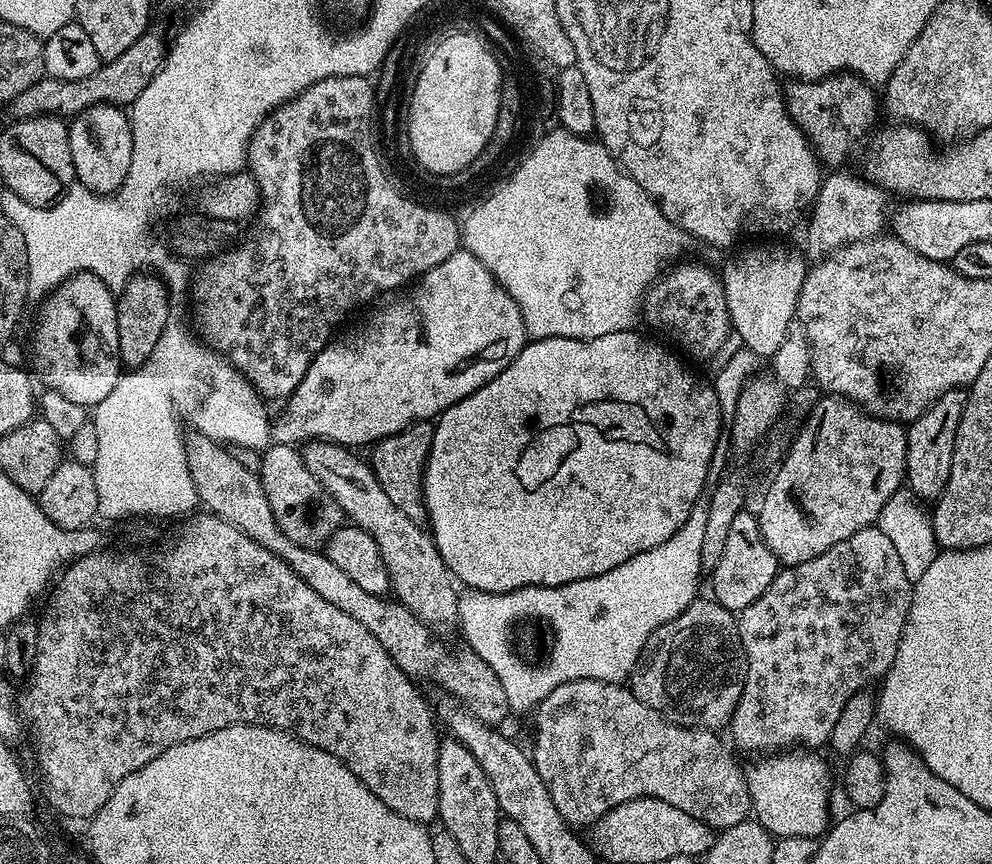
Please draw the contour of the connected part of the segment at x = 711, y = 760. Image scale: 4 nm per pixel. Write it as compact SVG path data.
M568 680L562 686L550 690L550 694L536 705L536 737L532 740L530 755L538 774L554 798L554 806L570 826L591 826L611 808L622 802L637 800L643 796L658 798L686 810L690 818L698 818L714 830L738 826L749 819L752 799L742 768L736 765L728 753L729 745L719 740L715 731L707 728L686 728L666 719L658 710L650 710L623 683L607 684L601 680Z

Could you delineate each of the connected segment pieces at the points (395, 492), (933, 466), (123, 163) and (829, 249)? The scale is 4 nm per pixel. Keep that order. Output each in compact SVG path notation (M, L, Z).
M420 420L396 435L377 441L370 448L372 472L378 478L382 490L390 497L390 502L402 510L402 514L409 516L418 525L423 525L428 519L428 512L424 509L424 466L428 463L434 428L431 421Z
M961 389L947 392L907 425L906 484L920 502L934 502L942 490L946 490L946 478L950 478L950 462L954 458L954 438L965 408L965 398Z
M95 104L80 115L71 117L68 124L68 141L79 184L101 194L115 194L123 186L132 157L132 126L129 113L123 107L114 104Z
M832 170L823 177L820 182L820 192L816 195L814 203L811 205L810 213L812 217L808 220L808 252L812 258L823 258L829 254L835 254L847 244L857 244L860 240L870 240L881 235L886 221L890 216L888 210L889 193L882 188L877 188L875 184L869 182L863 175L855 176L852 172L840 172L844 170Z

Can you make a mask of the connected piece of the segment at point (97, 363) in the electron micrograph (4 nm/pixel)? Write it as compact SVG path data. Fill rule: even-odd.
M77 272L39 305L40 329L32 336L32 360L51 391L85 406L103 405L117 391L122 380L122 365L118 354L116 302L117 297L93 272Z

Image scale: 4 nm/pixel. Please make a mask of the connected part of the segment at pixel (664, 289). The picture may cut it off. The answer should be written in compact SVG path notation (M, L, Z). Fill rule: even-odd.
M684 263L669 267L644 293L642 320L657 328L662 335L669 336L677 349L685 348L690 355L704 360L714 355L727 342L728 336L730 338L733 331L731 318L727 312L721 277L704 264Z

